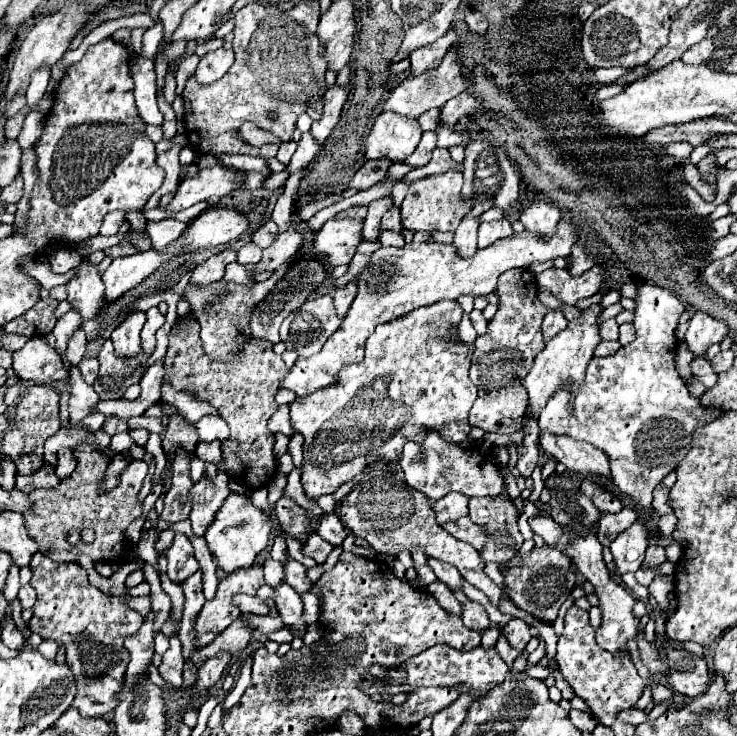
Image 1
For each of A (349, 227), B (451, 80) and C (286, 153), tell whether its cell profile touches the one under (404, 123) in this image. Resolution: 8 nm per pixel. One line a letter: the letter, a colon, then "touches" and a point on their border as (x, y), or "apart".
A: apart
B: touches (400, 113)
C: apart

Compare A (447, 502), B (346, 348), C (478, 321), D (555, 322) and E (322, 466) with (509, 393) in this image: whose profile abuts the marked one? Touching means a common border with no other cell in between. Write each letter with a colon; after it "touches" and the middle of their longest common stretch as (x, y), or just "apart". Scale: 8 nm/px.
A: apart
B: touches (506, 271)
C: touches (485, 330)
D: touches (541, 326)
E: touches (473, 383)

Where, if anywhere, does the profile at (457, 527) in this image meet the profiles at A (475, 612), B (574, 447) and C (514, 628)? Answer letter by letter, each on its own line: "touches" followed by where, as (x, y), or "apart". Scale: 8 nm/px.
A: apart
B: apart
C: apart

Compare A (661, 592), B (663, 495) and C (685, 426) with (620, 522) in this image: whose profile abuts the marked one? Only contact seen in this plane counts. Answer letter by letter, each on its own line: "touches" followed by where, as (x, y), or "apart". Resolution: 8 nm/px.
A: apart
B: apart
C: touches (633, 506)

